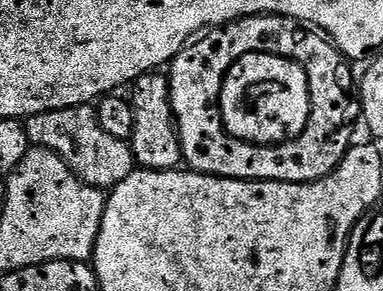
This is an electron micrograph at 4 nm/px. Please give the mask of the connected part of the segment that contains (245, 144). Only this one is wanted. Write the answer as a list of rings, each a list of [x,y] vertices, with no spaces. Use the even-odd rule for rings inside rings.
[[[245,16],[243,20],[237,20],[234,24],[211,29],[181,50],[170,65],[172,112],[176,115],[176,127],[184,151],[184,164],[191,171],[204,172],[208,176],[225,176],[231,180],[277,180],[291,184],[305,184],[329,176],[340,167],[345,154],[353,145],[354,124],[362,116],[358,80],[355,75],[352,77],[348,67],[350,67],[348,57],[342,55],[323,32],[289,16]],[[281,53],[286,59],[296,60],[301,64],[309,76],[311,114],[306,128],[293,140],[285,136],[272,143],[253,135],[250,138],[243,138],[230,134],[226,126],[221,123],[220,116],[226,70],[238,65],[243,59],[247,59],[247,56],[274,57]]]

